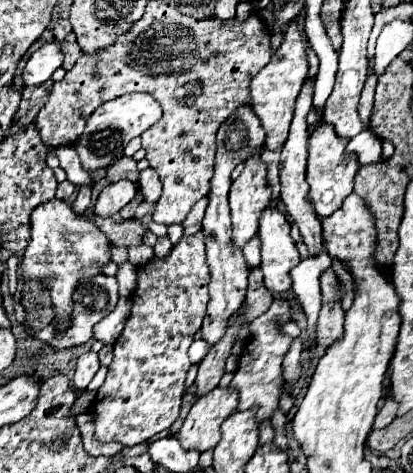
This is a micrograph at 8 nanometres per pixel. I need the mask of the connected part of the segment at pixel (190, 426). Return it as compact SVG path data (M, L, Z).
M214 388L212 392L200 396L196 400L196 404L192 406L190 414L186 416L184 426L182 426L182 430L178 432L176 438L180 440L180 444L186 450L196 448L196 450L204 452L204 450L214 448L220 442L220 426L222 426L222 422L234 412L236 406L238 406L238 390L236 388Z

